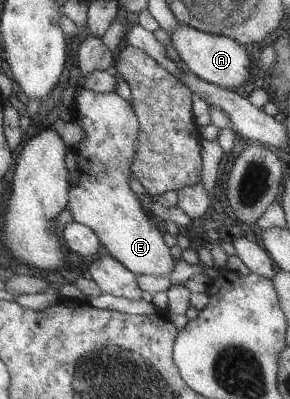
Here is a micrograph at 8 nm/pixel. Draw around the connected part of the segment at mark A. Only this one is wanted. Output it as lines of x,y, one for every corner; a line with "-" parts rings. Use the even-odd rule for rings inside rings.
180,24
174,33
171,34
171,44
178,52
180,60
186,63
188,72
198,76
204,81
213,83
221,88
236,90
238,85
246,83
251,79
250,57
242,44
229,37
216,37
214,34
207,34

